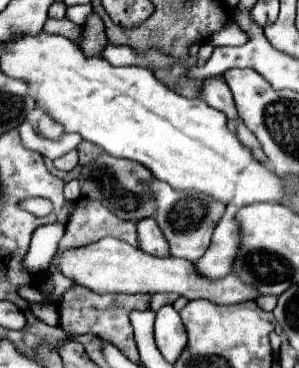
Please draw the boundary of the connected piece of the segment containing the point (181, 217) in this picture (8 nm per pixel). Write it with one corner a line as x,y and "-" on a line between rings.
153,179
151,189
155,191
155,201
157,201
155,221
169,241
171,255
183,257
189,261
199,259
211,243
211,235
213,235
215,225
219,223
219,217
223,217
223,203
215,201
211,195
199,193
195,189
177,191
171,185
167,185
165,181
157,181
157,179

